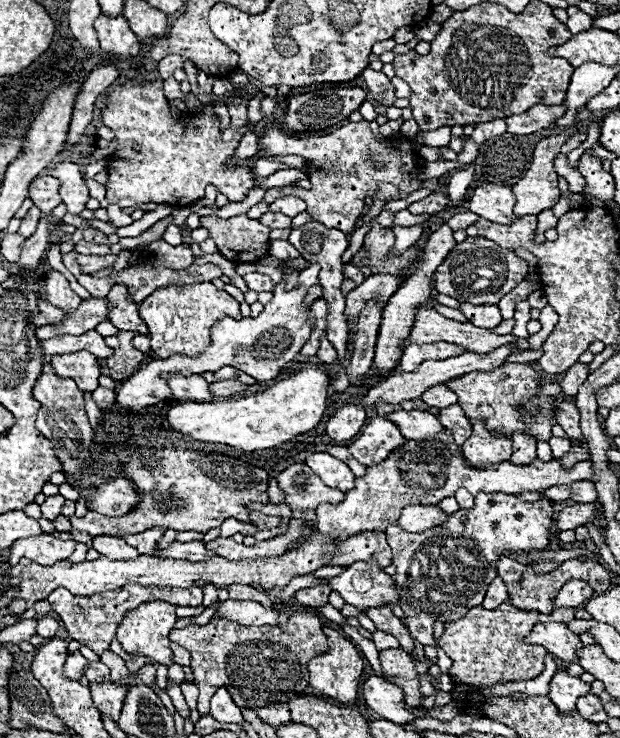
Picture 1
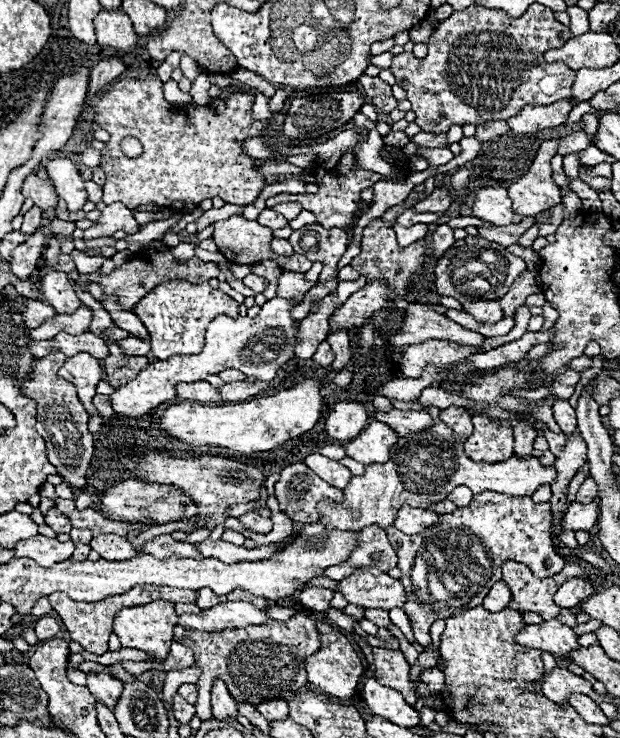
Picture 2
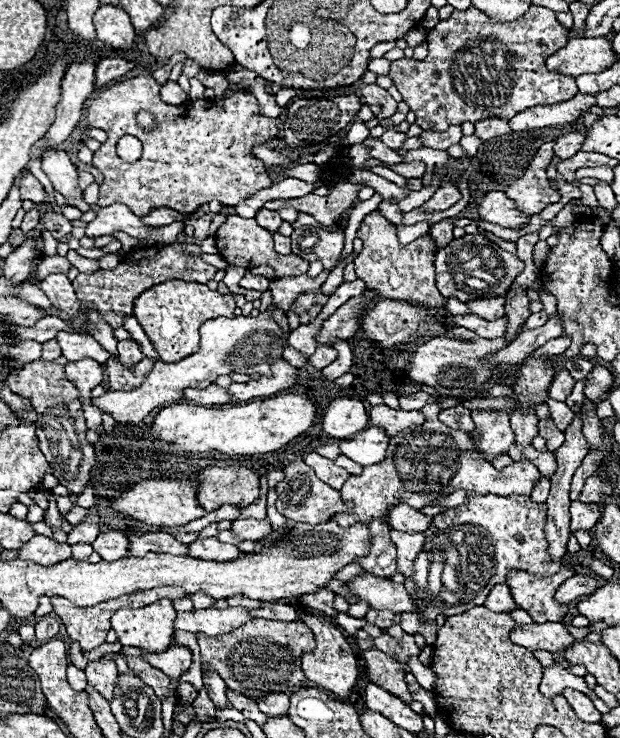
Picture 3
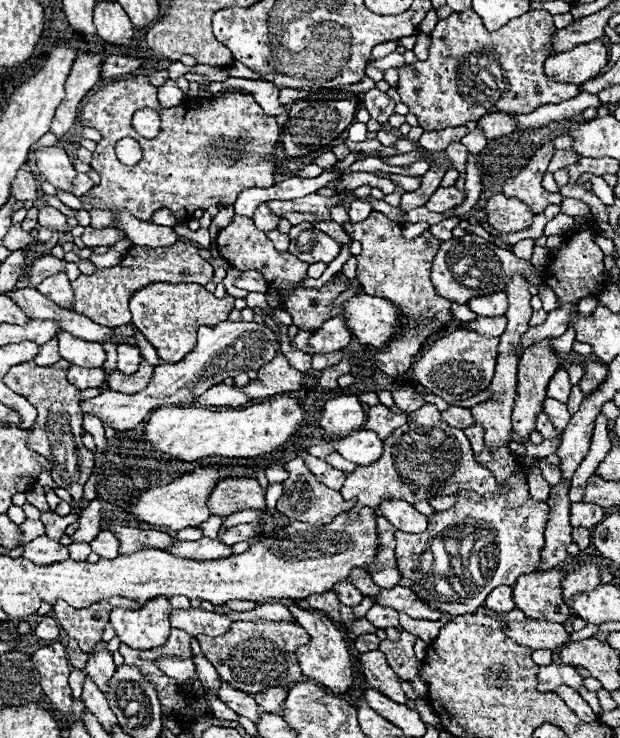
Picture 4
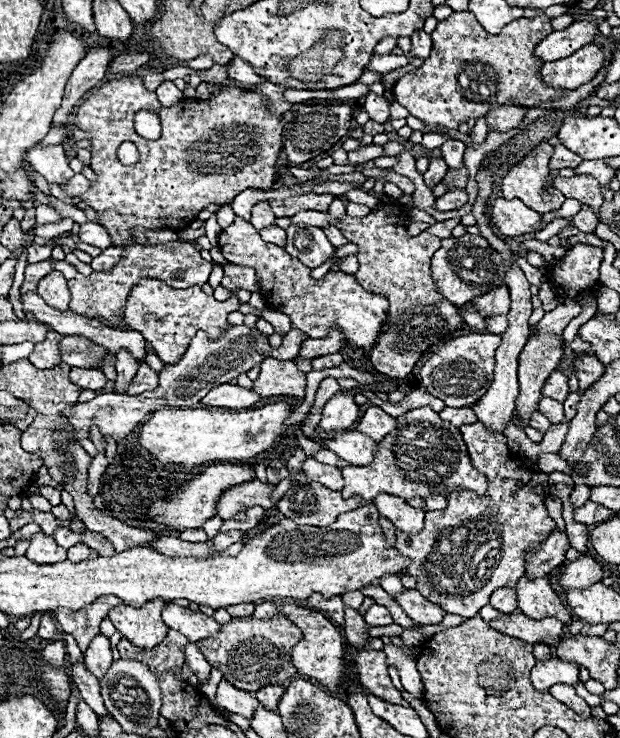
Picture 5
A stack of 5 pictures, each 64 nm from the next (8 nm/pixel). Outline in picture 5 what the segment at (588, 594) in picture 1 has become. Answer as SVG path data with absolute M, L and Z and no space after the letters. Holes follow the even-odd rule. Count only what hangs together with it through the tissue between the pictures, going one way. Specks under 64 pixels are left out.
M580 556L576 562L568 564L560 576L560 586L564 590L588 588L602 580L602 566L592 556Z

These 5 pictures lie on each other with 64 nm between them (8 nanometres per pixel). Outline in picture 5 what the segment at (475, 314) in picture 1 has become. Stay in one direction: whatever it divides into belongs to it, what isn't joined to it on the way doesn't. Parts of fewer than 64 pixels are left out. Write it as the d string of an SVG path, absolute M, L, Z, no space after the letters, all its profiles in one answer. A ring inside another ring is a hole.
M500 286L484 296L478 296L472 300L472 304L476 306L476 310L484 316L498 316L498 314L506 314L510 310L510 296L508 296L508 288Z

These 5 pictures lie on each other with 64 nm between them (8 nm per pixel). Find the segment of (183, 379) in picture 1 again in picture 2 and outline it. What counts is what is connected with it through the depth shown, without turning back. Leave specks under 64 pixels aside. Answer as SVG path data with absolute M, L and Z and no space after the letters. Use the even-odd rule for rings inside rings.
M198 380L192 384L176 384L176 398L178 400L194 400L194 402L220 402L218 390L208 384L206 380Z

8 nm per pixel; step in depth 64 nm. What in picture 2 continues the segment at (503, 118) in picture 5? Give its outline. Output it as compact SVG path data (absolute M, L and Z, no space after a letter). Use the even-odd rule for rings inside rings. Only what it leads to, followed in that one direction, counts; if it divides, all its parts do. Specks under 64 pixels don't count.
M492 120L492 122L478 124L474 136L476 136L480 142L486 142L486 140L490 140L490 138L502 136L504 132L508 132L508 124L506 124L506 120Z

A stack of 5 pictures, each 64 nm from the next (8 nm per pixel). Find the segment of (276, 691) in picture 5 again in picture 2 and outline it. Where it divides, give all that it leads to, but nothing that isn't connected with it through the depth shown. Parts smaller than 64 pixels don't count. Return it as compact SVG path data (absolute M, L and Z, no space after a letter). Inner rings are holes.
M268 700L264 704L258 704L256 708L270 722L286 720L288 718L288 702L286 700Z

